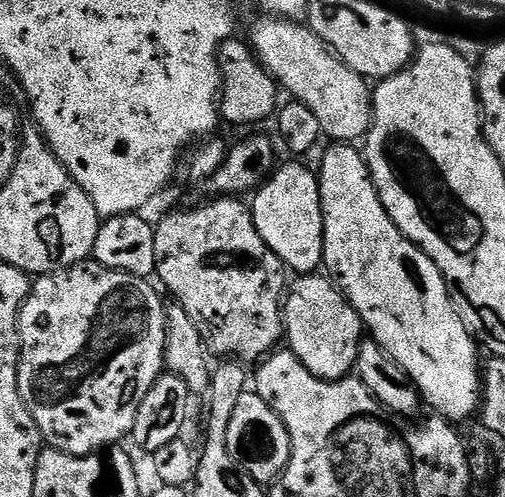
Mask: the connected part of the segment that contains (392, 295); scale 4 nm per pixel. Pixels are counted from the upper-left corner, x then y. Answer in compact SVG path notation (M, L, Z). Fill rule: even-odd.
M335 142L329 147L317 174L322 204L323 268L357 310L370 339L379 343L395 359L397 366L409 374L428 409L435 408L431 410L452 422L474 417L483 402L480 349L460 316L459 309L451 300L446 278L441 270L437 270L434 262L413 242L409 242L409 238L405 238L389 218L388 212L381 205L362 151L347 142Z

